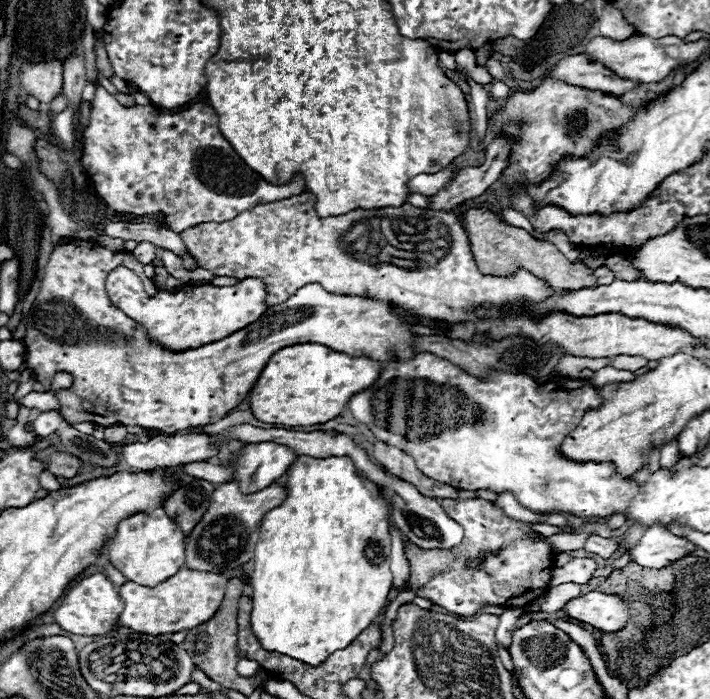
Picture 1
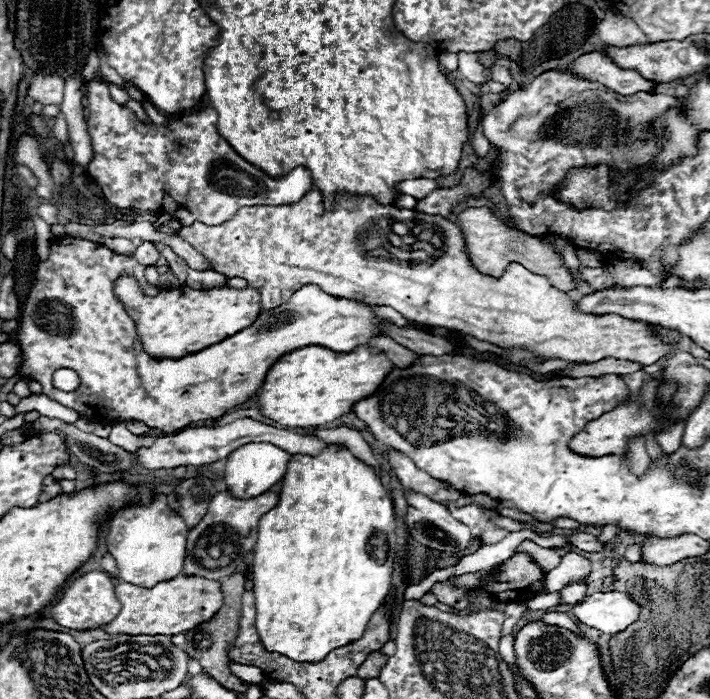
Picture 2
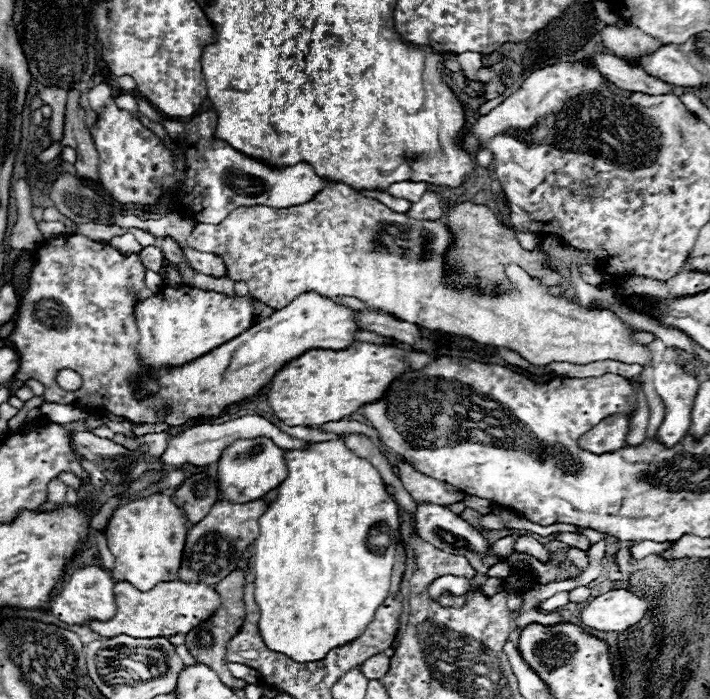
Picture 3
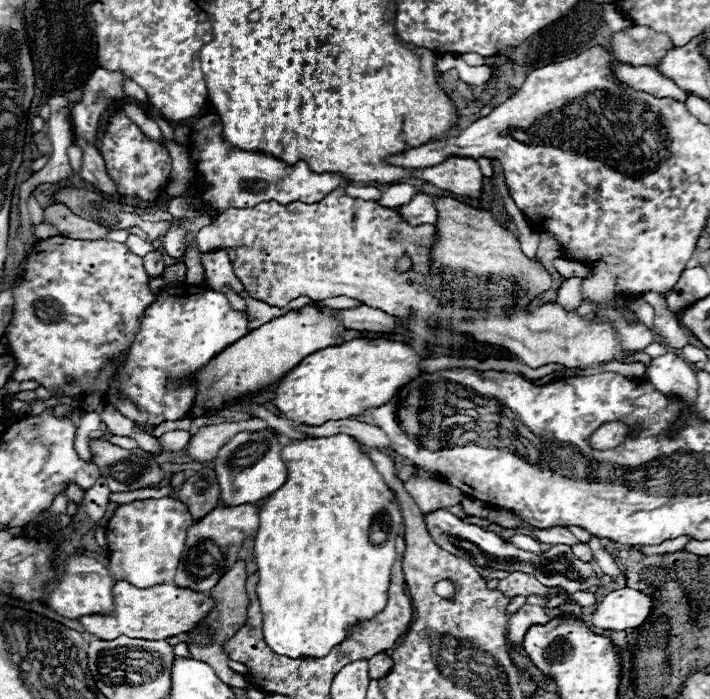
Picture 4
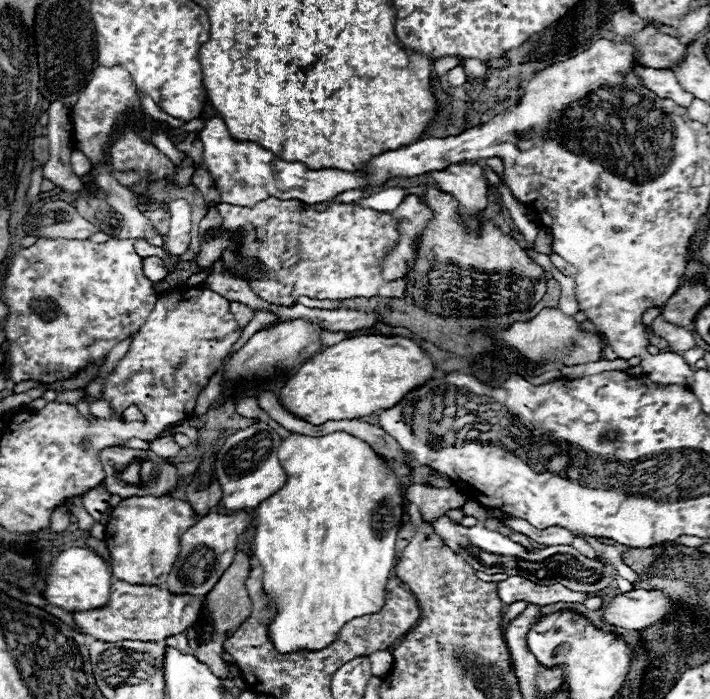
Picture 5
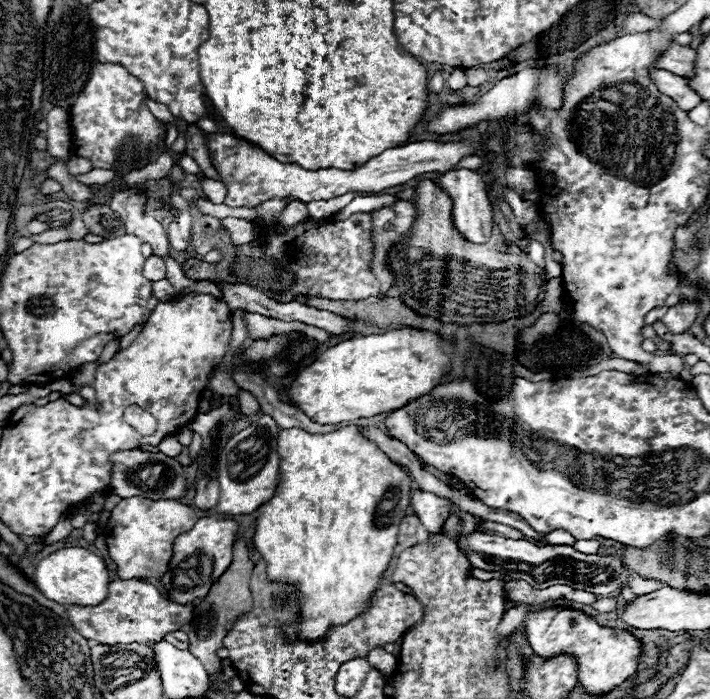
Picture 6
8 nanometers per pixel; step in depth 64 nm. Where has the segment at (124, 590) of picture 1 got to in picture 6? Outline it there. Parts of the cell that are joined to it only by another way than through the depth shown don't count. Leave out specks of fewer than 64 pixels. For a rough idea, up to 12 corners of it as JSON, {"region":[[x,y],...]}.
{"region":[[112,580],[96,606],[68,606],[98,644],[160,642],[192,620],[154,584]]}

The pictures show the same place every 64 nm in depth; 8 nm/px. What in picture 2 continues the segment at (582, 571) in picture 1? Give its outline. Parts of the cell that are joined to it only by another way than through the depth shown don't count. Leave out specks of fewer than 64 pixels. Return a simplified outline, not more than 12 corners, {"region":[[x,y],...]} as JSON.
{"region":[[566,552],[558,568],[546,574],[546,590],[558,592],[574,578],[592,572],[592,562]]}

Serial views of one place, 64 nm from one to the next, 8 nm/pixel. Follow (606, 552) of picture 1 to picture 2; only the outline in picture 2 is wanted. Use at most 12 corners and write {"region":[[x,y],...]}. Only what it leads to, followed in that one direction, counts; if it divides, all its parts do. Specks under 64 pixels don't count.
{"region":[[578,532],[570,534],[570,542],[584,552],[600,552],[598,538]]}

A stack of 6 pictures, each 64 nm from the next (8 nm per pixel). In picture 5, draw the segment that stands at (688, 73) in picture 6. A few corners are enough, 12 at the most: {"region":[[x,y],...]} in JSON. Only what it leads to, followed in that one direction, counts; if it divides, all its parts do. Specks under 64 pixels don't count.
{"region":[[646,28],[626,38],[640,50],[640,64],[670,70],[688,44]]}

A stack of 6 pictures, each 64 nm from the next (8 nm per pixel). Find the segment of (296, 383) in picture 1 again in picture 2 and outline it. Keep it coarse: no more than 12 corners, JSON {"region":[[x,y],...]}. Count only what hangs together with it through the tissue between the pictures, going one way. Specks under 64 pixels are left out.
{"region":[[306,346],[258,390],[282,426],[322,426],[372,396],[394,364]]}

